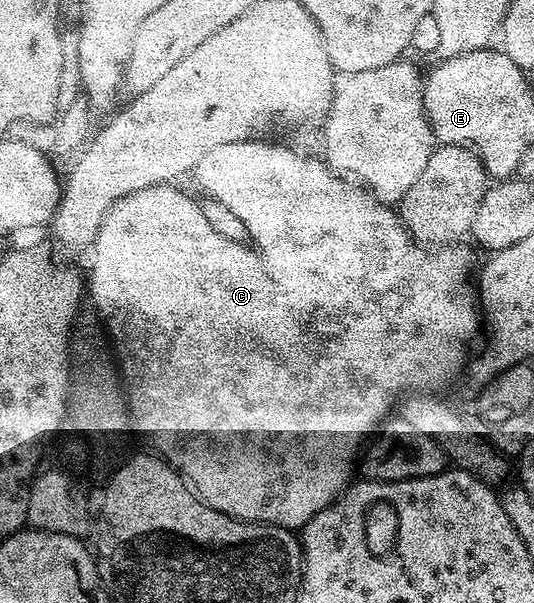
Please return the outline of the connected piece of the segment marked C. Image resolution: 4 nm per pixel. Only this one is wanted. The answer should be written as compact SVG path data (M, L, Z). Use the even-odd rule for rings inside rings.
M258 139L255 141L227 143L226 145L222 145L219 150L220 156L225 156L225 161L221 161L217 165L216 196L222 198L227 207L239 215L239 219L247 227L252 243L257 244L257 249L252 249L249 243L241 244L239 242L232 242L231 239L225 239L219 235L203 217L200 204L196 200L193 202L191 198L184 197L176 189L178 187L176 184L166 183L164 185L156 185L155 187L143 187L143 191L135 191L131 195L119 199L113 204L111 211L107 211L107 215L99 227L99 235L93 240L91 246L93 270L89 273L89 281L87 277L87 293L88 296L89 293L93 296L93 305L97 308L95 310L96 316L99 318L111 345L113 341L113 349L117 352L117 361L121 364L121 377L125 380L123 392L127 398L131 429L134 429L137 433L142 433L153 444L152 452L168 461L185 478L185 484L193 490L195 496L204 505L209 505L212 509L220 513L228 513L229 516L237 518L238 521L248 521L262 525L277 525L280 529L300 531L312 517L319 515L319 511L323 511L323 507L327 507L332 501L336 501L337 496L349 488L351 478L354 476L354 474L352 475L353 469L355 473L355 462L358 460L359 450L378 432L376 429L384 423L385 416L388 413L392 414L394 412L395 398L398 395L412 392L424 393L426 391L437 391L435 389L439 388L456 371L457 353L464 351L465 344L476 335L477 329L479 333L479 302L474 286L471 284L471 278L475 273L475 265L473 269L473 253L465 246L465 243L454 243L448 247L438 248L436 251L430 251L428 248L418 245L413 240L412 235L405 229L405 224L401 222L401 214L396 208L382 205L380 201L373 198L372 193L368 189L354 183L352 180L346 179L344 176L334 173L325 164L324 160L317 158L316 161L313 157L304 157L303 154L296 153L295 150L288 149L285 145L276 145L274 141L273 139ZM277 245L289 245L289 257L277 257Z

